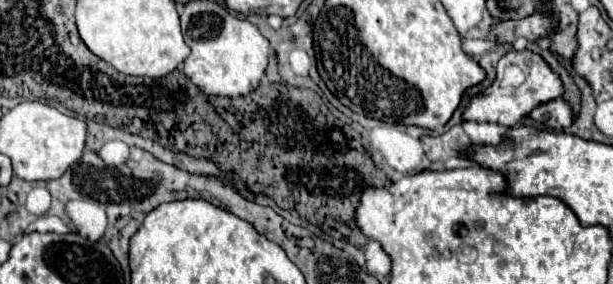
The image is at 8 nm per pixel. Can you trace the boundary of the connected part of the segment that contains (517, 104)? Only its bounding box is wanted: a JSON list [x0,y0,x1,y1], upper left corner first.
[464,47,564,127]

